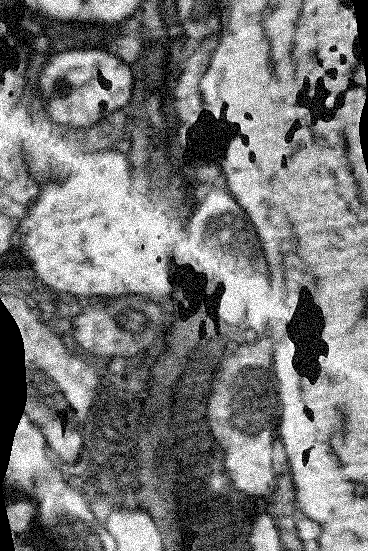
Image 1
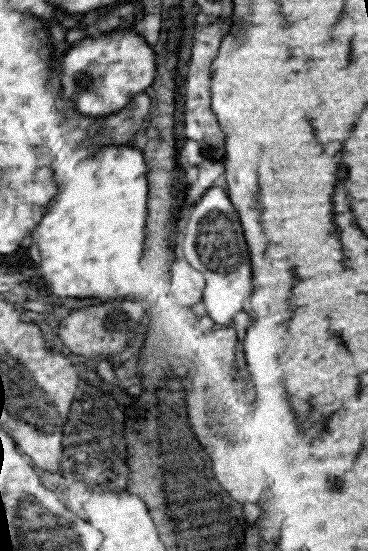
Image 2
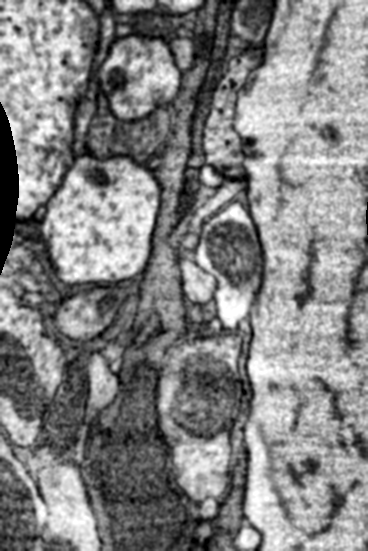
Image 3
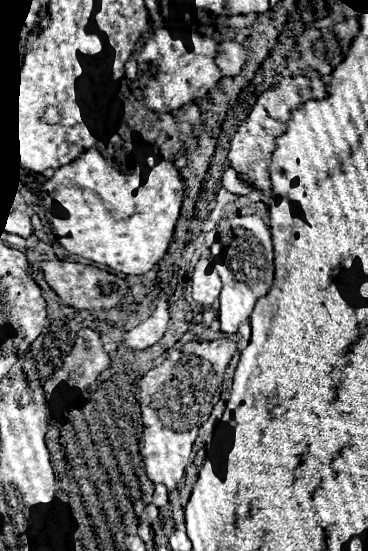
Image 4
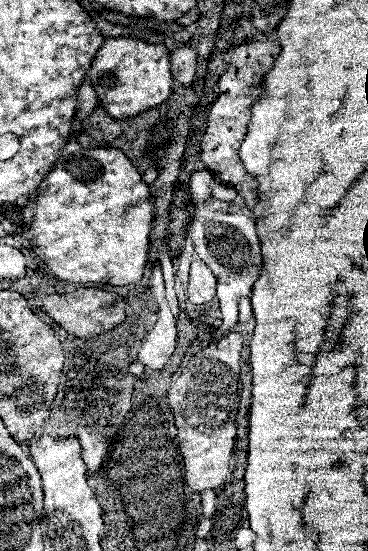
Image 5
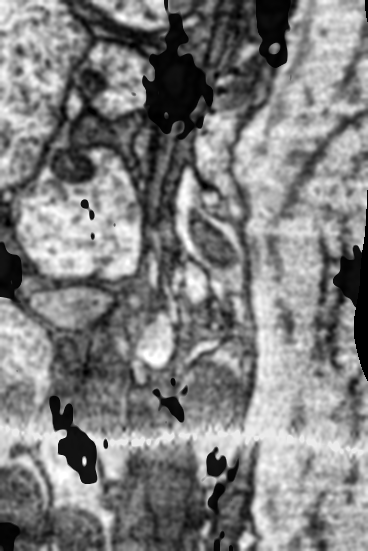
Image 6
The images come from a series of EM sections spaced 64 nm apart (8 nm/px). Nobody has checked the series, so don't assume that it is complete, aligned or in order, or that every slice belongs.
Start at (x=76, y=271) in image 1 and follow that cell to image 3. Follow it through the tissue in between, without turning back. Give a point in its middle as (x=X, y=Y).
(x=100, y=224)

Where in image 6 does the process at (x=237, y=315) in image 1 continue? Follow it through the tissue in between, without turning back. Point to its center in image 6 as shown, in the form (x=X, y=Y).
(x=197, y=289)

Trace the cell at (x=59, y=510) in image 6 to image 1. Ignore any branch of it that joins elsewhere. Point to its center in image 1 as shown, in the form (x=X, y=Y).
(x=141, y=548)

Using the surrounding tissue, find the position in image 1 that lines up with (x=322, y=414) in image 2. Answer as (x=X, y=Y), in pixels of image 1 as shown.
(x=337, y=428)

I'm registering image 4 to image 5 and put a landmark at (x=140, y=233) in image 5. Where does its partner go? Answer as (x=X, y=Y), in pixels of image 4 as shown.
(x=160, y=228)

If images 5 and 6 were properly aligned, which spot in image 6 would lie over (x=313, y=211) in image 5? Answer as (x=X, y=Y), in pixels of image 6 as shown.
(x=296, y=216)

